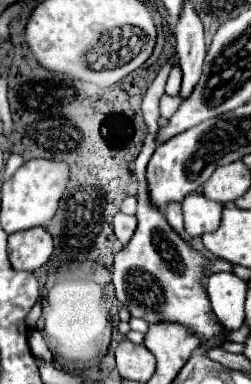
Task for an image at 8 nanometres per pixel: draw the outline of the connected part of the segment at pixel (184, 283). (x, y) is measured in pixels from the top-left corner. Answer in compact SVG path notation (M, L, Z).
M166 61L150 85L148 93L142 99L142 113L148 127L146 141L142 145L140 155L136 157L136 177L138 177L138 227L132 235L130 243L114 255L112 265L112 283L116 287L116 299L126 305L132 317L140 317L146 323L178 323L184 325L192 335L200 339L200 345L206 345L210 339L218 337L216 347L222 347L228 339L228 331L218 321L218 317L210 309L210 299L206 291L204 279L208 277L206 263L208 259L194 249L186 239L178 237L178 233L170 227L164 213L158 211L154 203L150 203L148 181L146 181L146 165L158 147L158 119L160 119L160 97L164 95L164 83L168 79L172 65Z

